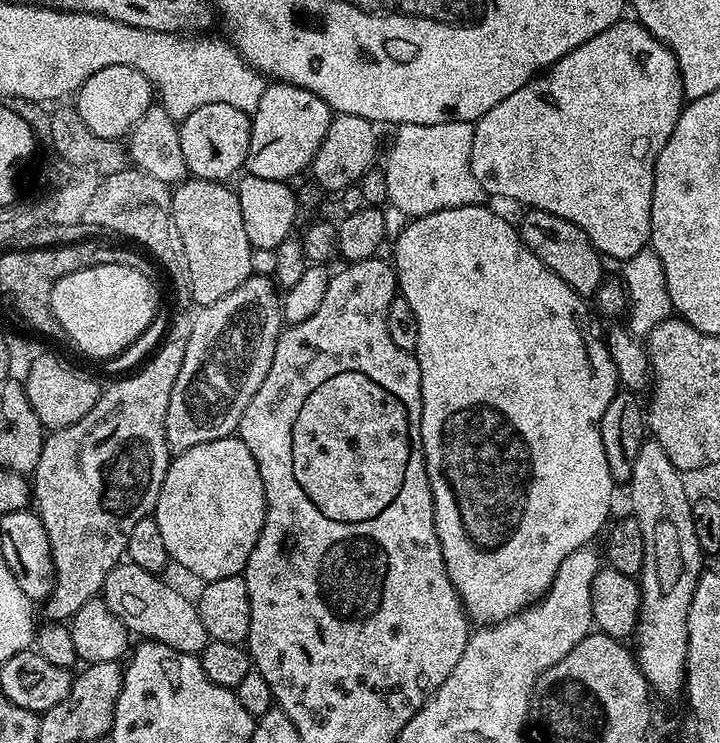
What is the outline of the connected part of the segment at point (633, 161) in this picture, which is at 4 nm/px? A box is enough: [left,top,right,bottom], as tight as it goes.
[469,18,685,262]

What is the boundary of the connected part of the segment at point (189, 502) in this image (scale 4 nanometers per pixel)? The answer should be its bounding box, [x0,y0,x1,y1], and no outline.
[154,434,268,582]

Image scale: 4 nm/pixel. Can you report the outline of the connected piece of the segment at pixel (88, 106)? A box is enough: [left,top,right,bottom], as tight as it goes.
[74,66,153,142]

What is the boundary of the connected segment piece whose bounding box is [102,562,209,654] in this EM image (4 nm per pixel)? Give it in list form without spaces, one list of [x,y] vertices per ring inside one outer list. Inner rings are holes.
[[[121,562],[114,566],[114,570],[110,570],[110,574],[106,574],[102,598],[106,606],[110,606],[110,610],[114,610],[116,617],[128,627],[129,633],[136,635],[137,632],[140,638],[156,640],[160,644],[170,646],[170,650],[198,654],[207,646],[209,638],[206,634],[206,626],[202,626],[202,618],[198,618],[195,603],[191,599],[187,600],[178,589],[171,588],[166,581],[160,579],[164,578],[155,572],[142,570],[142,566],[131,562]]]

